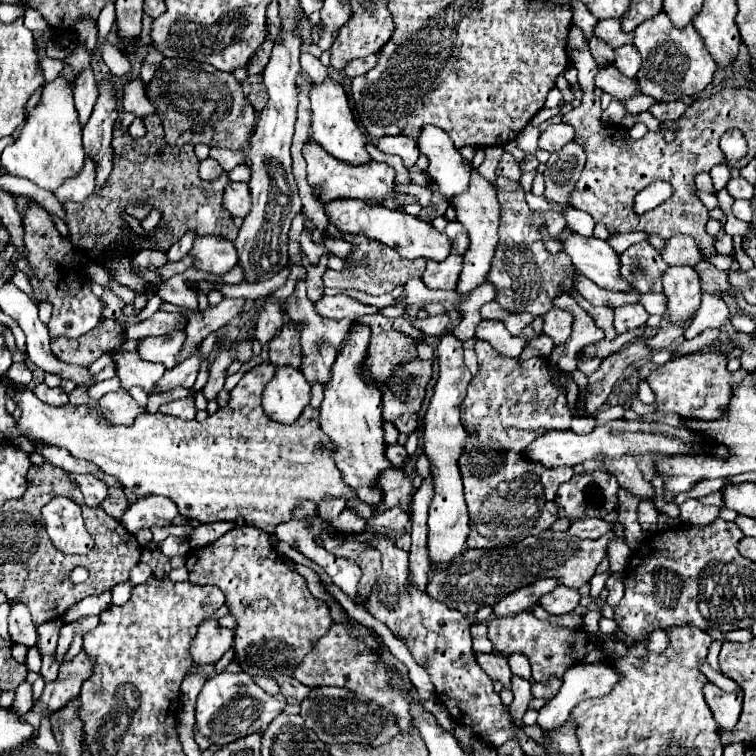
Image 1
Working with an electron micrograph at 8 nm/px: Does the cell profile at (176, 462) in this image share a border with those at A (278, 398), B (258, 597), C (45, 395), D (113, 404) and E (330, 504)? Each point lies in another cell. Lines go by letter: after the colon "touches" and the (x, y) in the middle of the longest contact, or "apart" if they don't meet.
A: touches (267, 413)
B: touches (259, 528)
C: touches (47, 402)
D: touches (115, 424)
E: touches (334, 497)

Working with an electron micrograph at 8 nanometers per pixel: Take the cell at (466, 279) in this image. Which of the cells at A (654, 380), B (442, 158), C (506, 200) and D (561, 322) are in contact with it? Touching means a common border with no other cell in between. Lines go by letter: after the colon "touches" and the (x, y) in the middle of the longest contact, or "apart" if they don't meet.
A: apart
B: touches (467, 187)
C: touches (497, 232)
D: apart

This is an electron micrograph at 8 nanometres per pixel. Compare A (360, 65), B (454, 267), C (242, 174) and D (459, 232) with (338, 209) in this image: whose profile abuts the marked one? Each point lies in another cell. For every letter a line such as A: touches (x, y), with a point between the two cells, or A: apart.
A: apart
B: touches (437, 260)
C: apart
D: touches (449, 239)

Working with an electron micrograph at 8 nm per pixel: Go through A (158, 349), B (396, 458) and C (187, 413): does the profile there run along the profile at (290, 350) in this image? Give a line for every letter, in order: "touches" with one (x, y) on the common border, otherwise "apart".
A: apart
B: apart
C: apart

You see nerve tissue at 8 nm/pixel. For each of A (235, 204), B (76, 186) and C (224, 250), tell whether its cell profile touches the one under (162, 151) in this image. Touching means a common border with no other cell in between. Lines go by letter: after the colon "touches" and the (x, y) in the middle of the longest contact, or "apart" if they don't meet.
A: touches (223, 202)
B: touches (78, 200)
C: touches (216, 234)

